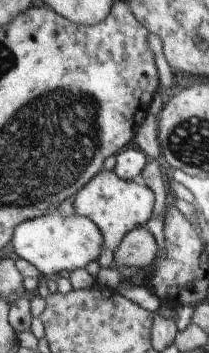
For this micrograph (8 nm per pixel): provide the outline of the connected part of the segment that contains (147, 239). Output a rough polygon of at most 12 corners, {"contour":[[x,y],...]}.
{"contour":[[148,227],[134,229],[115,252],[115,267],[149,267],[157,239]]}

